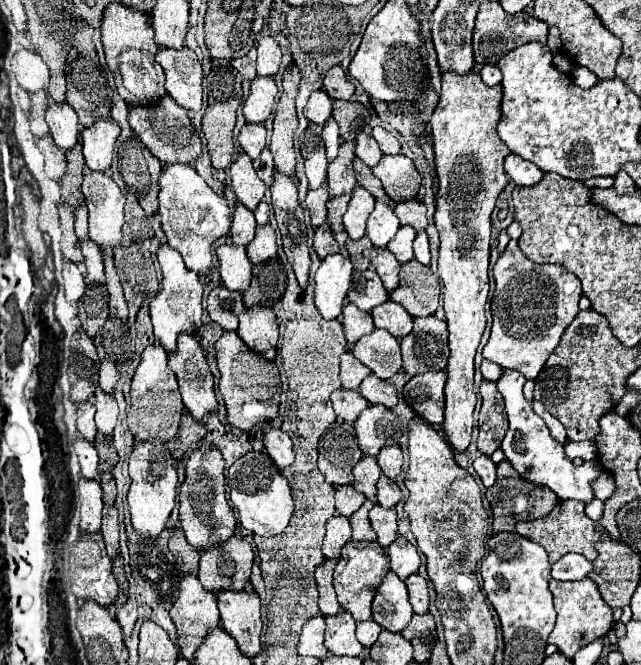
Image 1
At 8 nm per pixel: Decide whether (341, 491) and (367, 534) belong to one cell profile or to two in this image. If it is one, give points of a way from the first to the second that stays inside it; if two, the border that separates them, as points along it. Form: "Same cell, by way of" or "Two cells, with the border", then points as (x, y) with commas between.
Two cells, with the border (349, 518), (350, 516), (352, 516), (352, 514), (354, 514), (354, 512), (357, 512), (360, 509), (360, 506), (362, 506), (362, 504), (367, 499)

